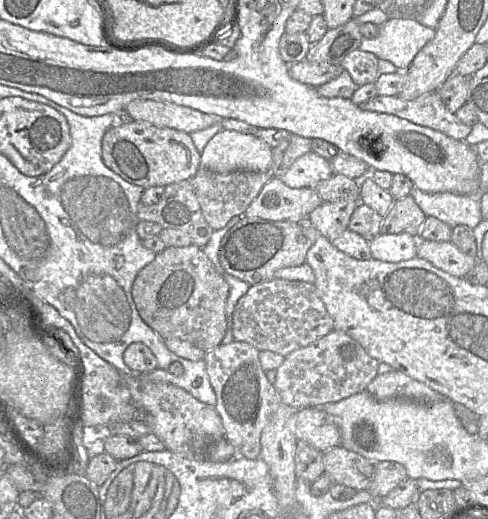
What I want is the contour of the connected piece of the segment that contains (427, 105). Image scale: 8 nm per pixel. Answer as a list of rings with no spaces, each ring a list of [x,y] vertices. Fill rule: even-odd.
[[[438,91],[426,93],[414,100],[404,100],[399,96],[376,96],[358,106],[362,110],[397,116],[455,140],[465,141],[472,129],[446,109]]]

